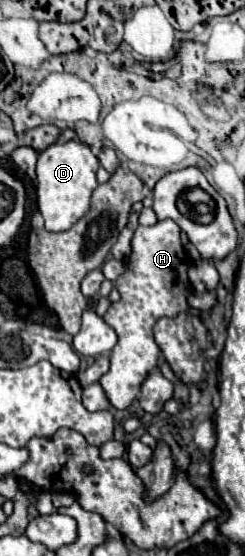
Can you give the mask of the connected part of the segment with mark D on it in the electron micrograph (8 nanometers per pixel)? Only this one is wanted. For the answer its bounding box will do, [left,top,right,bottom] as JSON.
[37,140,99,232]

